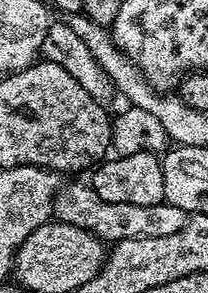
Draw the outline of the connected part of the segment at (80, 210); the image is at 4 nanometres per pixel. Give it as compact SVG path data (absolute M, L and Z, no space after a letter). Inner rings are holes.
M84 182L73 183L69 188L62 190L55 201L55 215L62 223L70 223L81 227L85 231L91 231L96 236L113 235L114 240L134 239L138 235L151 235L161 237L167 233L177 233L188 225L190 212L179 209L175 205L159 202L153 206L112 203L101 200L93 189Z

